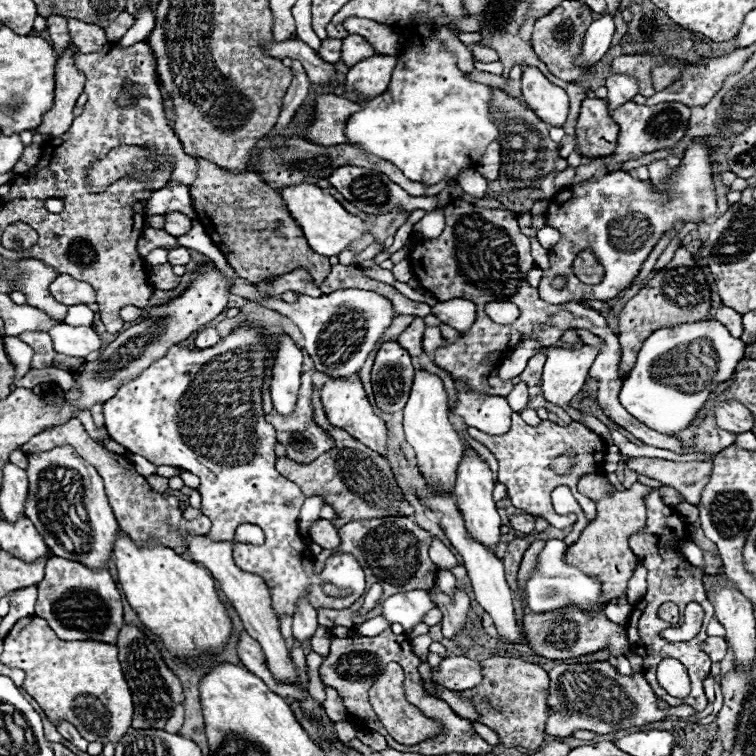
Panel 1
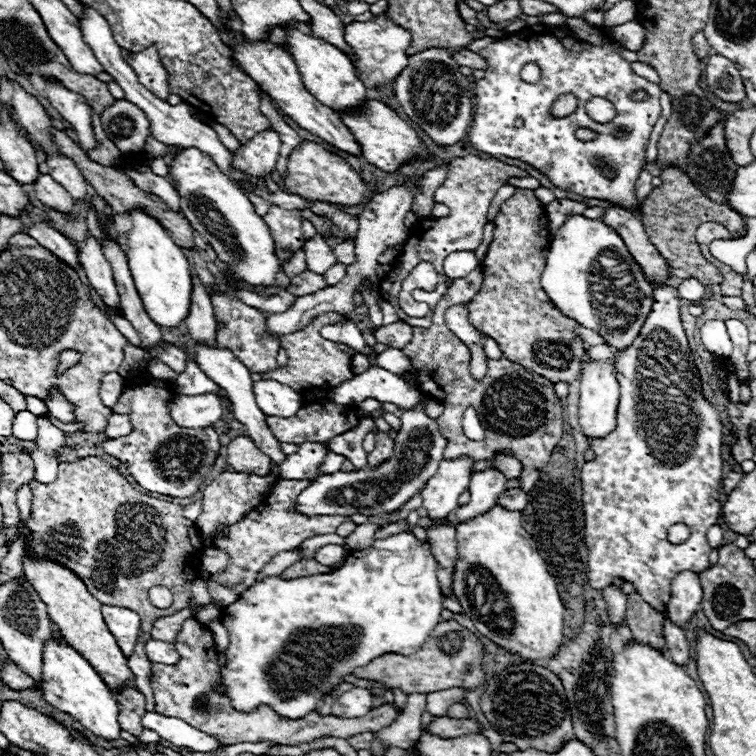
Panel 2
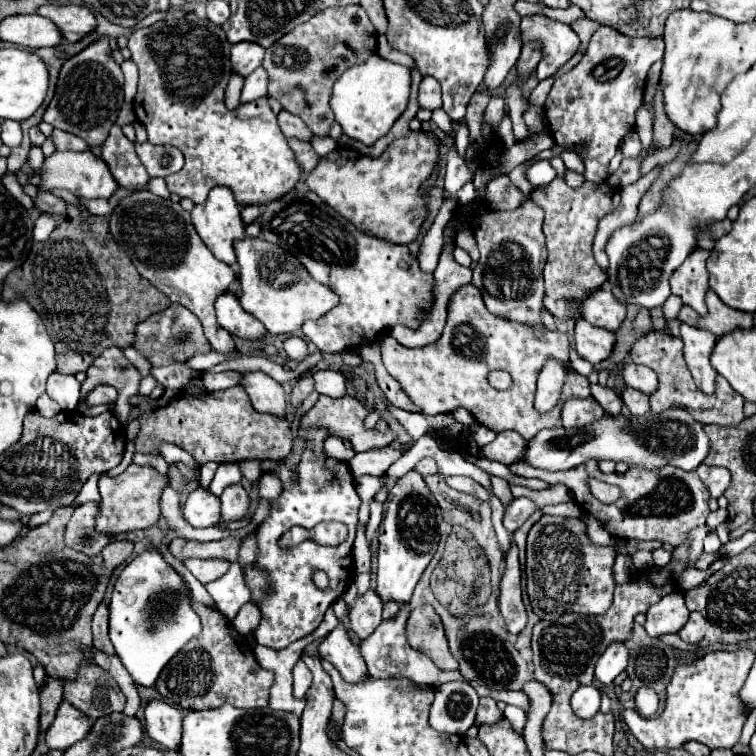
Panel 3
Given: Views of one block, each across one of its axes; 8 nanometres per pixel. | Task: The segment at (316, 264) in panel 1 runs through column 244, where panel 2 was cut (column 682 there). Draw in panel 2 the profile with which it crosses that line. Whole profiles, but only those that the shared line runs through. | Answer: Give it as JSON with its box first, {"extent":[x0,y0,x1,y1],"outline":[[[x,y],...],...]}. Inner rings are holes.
{"extent":[640,168,744,286],"outline":[[[678,168],[664,170],[660,174],[660,178],[662,178],[664,184],[660,188],[654,188],[648,194],[648,198],[644,200],[642,210],[640,210],[640,220],[644,224],[644,230],[646,230],[648,238],[658,248],[658,252],[668,260],[674,278],[678,278],[678,280],[696,278],[698,282],[704,282],[704,286],[720,284],[722,274],[714,264],[710,264],[704,258],[700,246],[696,242],[696,230],[704,222],[720,222],[720,224],[728,226],[728,230],[740,232],[742,224],[744,224],[744,218],[740,218],[740,214],[736,214],[730,206],[716,204],[716,202],[708,200],[692,184],[692,180]]]}

